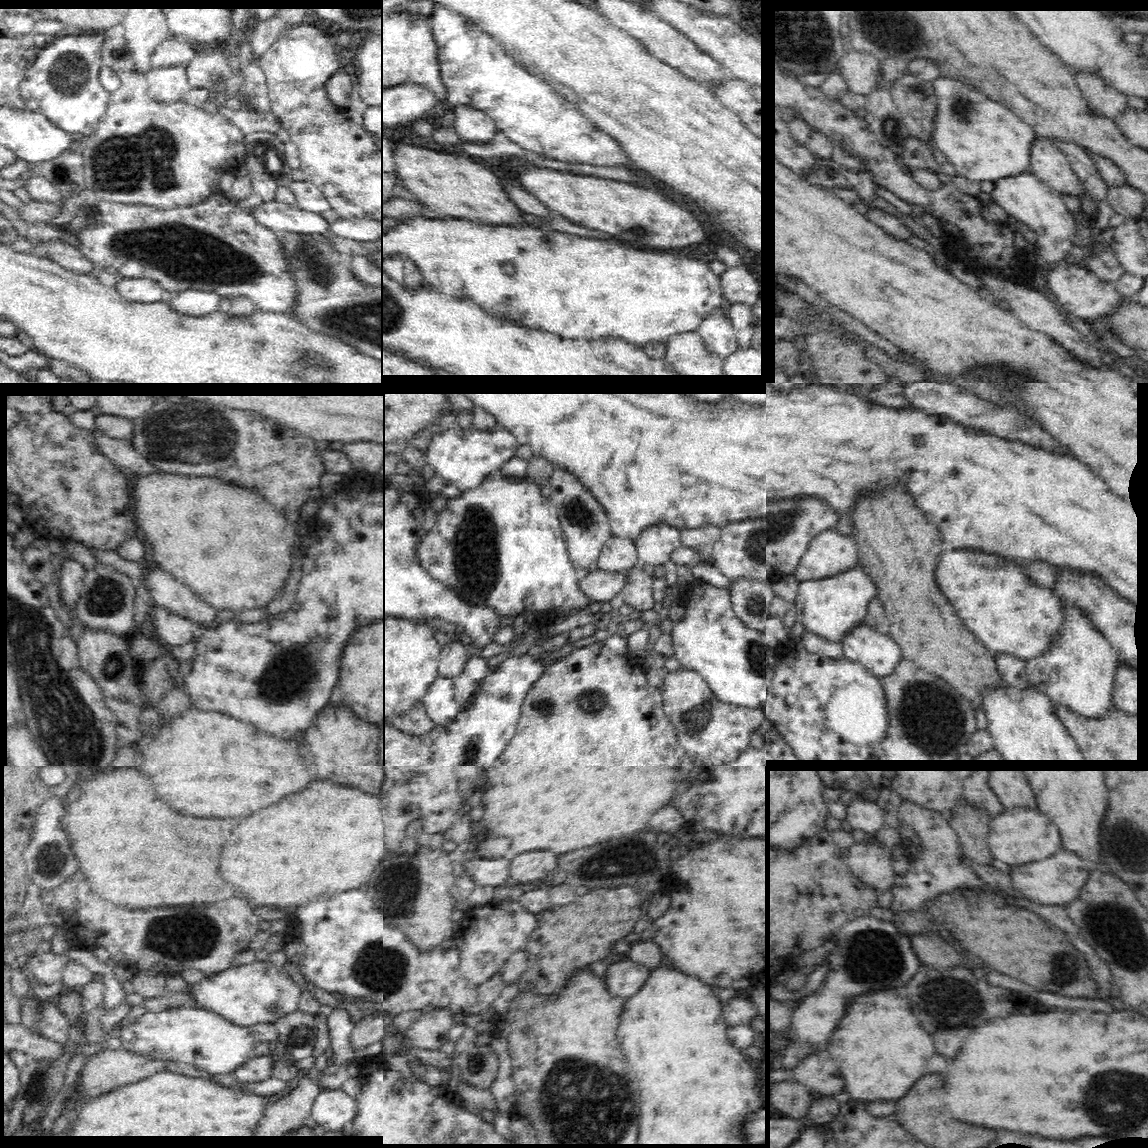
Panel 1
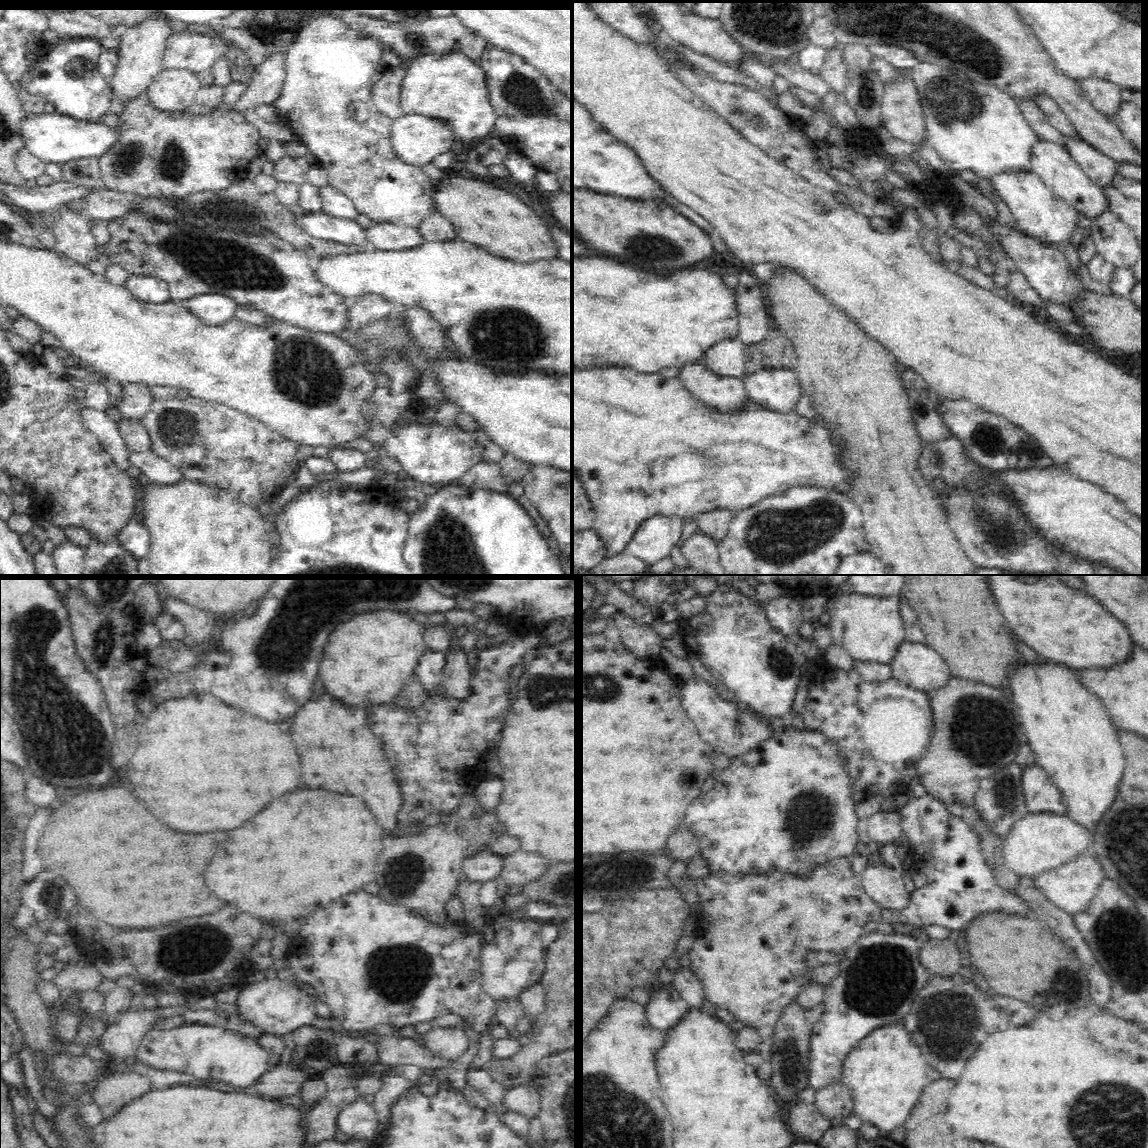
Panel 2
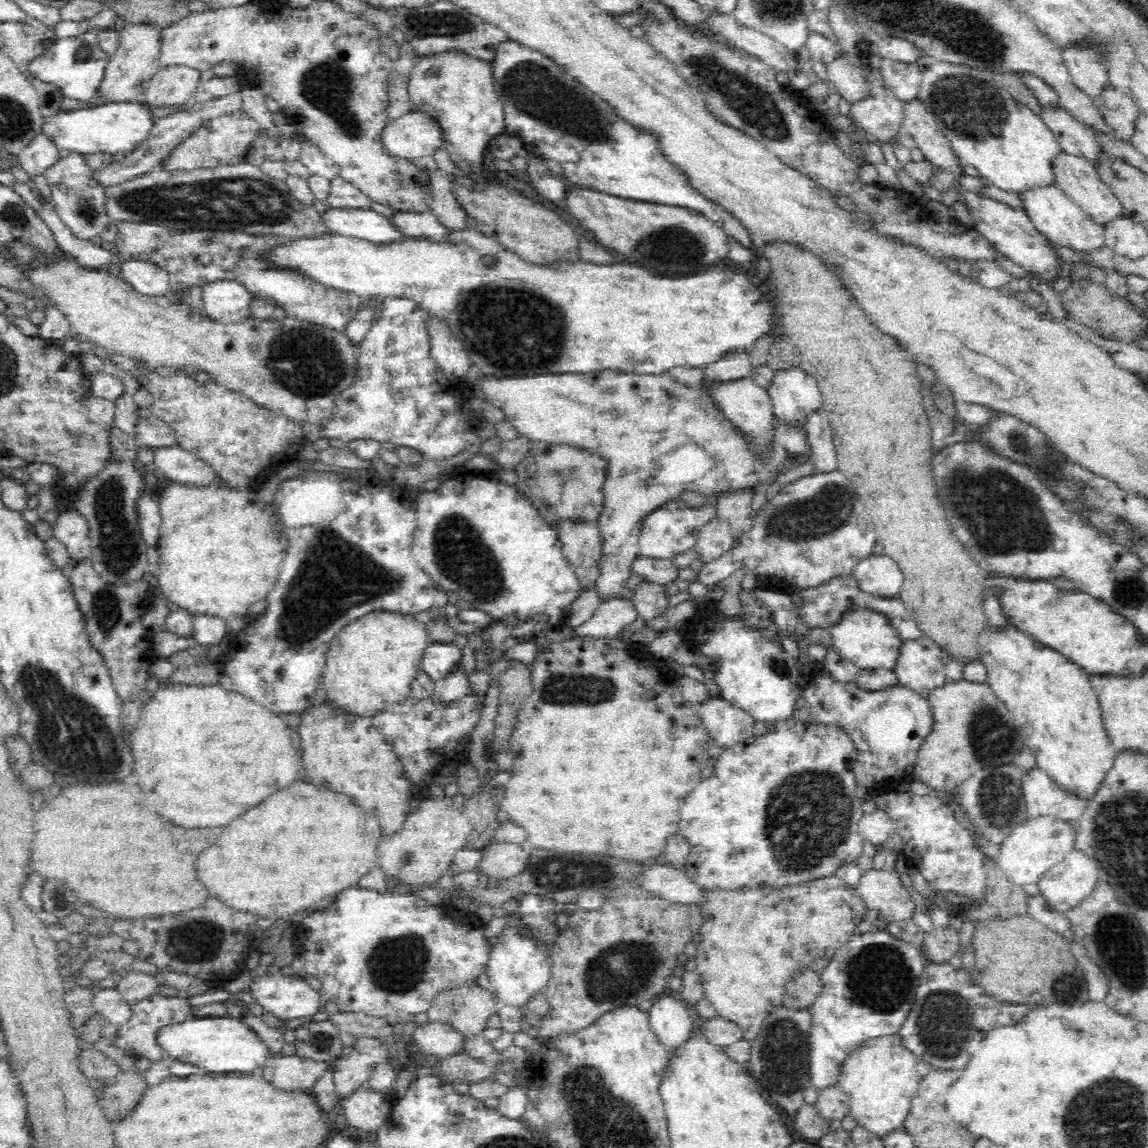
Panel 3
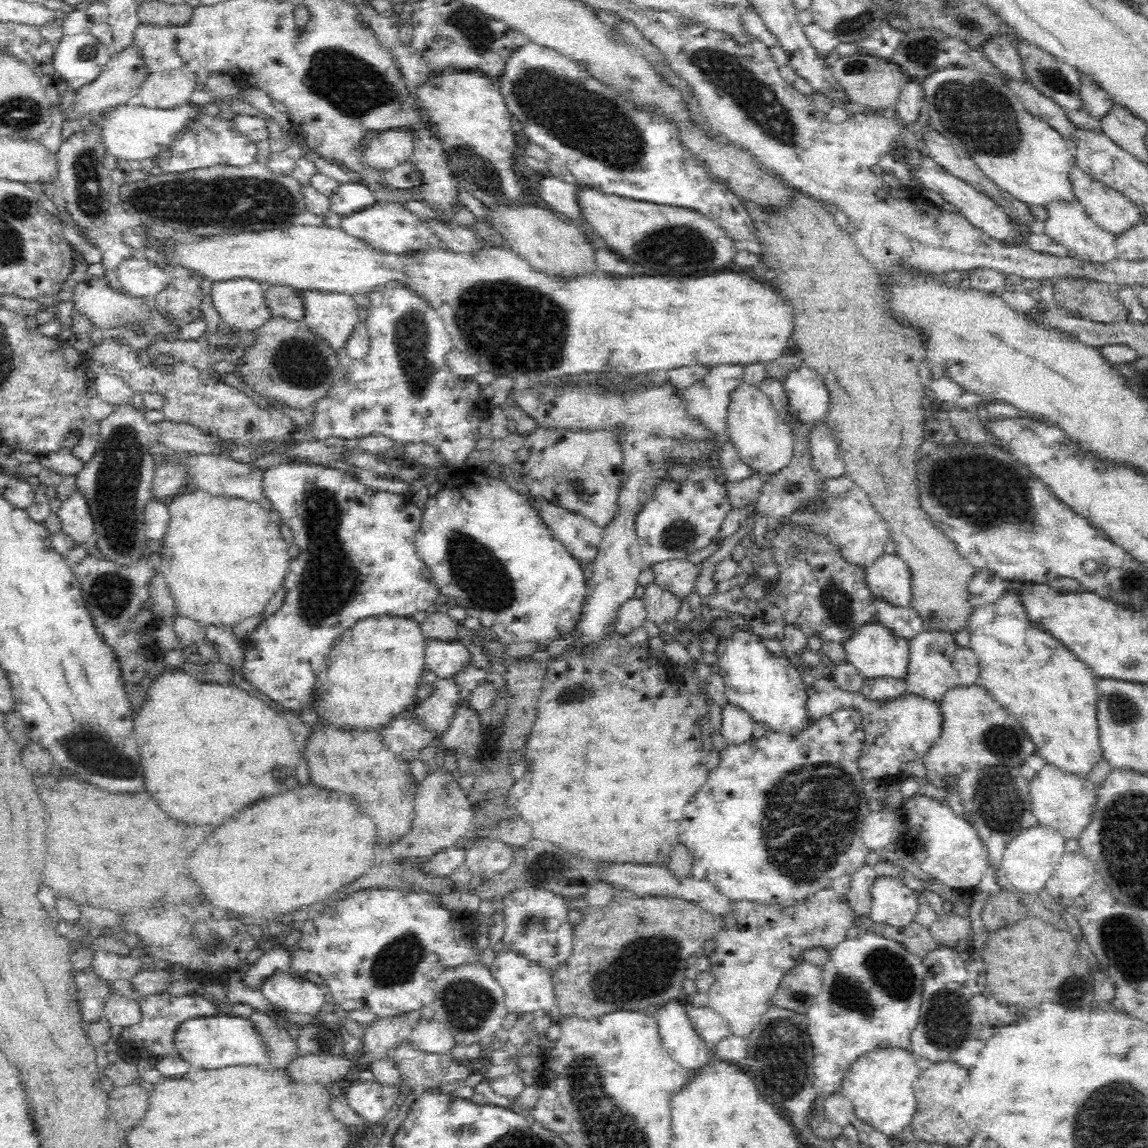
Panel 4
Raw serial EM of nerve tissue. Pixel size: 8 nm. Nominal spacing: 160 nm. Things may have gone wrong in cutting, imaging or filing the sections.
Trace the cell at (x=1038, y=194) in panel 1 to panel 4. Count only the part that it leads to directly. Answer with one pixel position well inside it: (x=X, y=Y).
(x=1068, y=223)

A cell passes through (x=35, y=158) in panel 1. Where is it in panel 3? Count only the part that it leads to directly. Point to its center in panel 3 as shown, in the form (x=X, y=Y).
(x=119, y=128)

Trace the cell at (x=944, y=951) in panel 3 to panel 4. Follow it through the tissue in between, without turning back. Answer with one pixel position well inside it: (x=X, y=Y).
(x=949, y=929)

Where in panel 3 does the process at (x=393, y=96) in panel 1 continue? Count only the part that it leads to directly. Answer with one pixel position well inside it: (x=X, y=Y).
(x=414, y=135)

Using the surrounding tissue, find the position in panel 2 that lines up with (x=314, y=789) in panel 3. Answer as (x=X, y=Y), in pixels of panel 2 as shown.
(x=314, y=795)

